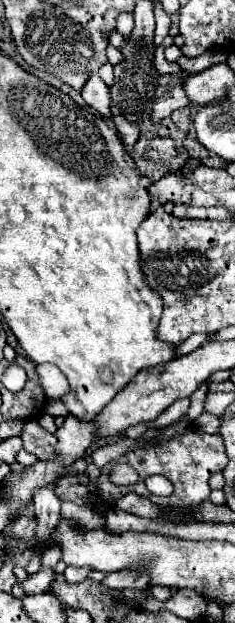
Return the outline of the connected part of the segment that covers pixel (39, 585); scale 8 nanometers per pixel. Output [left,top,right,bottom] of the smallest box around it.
[20,566,54,595]

